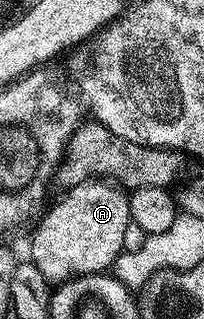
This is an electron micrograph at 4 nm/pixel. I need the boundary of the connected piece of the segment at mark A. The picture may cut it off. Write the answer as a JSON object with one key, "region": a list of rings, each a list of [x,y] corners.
{"region":[[[89,179],[71,186],[67,192],[57,205],[47,206],[48,214],[32,233],[30,260],[49,283],[111,270],[116,258],[125,252],[124,240],[130,230],[129,194],[119,184],[108,179]]]}

